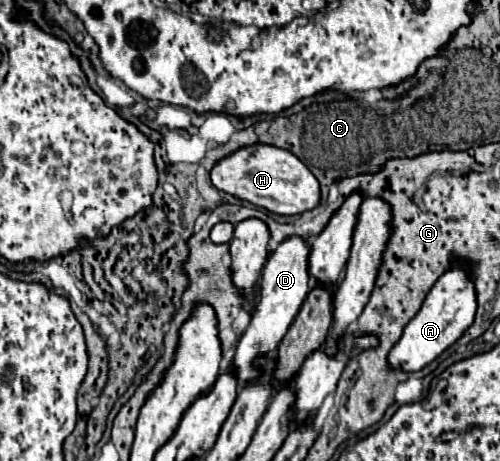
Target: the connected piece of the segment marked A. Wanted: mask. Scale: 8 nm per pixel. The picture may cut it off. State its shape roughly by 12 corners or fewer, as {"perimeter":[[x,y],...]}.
{"perimeter":[[460,266],[436,282],[388,354],[418,372],[474,322],[476,292]]}

